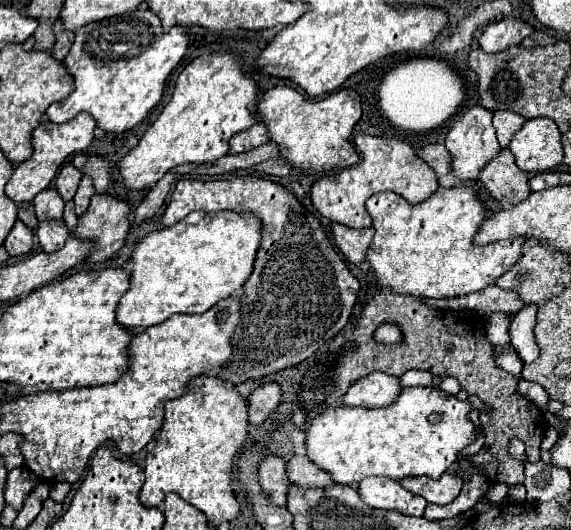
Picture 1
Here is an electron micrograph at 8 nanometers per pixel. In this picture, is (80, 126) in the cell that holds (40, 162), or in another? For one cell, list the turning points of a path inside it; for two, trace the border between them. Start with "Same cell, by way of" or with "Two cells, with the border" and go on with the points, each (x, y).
Same cell, by way of (50, 155), (83, 141)

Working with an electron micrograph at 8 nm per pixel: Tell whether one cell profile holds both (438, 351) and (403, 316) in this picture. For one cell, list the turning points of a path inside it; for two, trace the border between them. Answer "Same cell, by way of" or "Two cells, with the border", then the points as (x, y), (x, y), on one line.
Same cell, by way of (421, 334)

